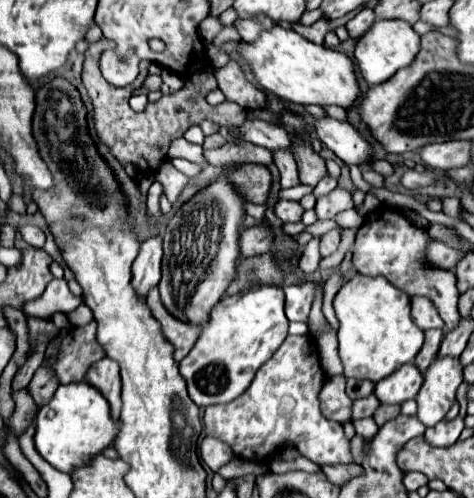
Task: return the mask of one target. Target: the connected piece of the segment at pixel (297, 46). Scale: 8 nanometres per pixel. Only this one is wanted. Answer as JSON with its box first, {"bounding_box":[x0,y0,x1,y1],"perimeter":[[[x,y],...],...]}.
{"bounding_box":[239,26,361,110],"perimeter":[[[275,26],[273,30],[261,32],[259,40],[251,44],[241,44],[239,52],[243,60],[249,64],[253,80],[263,90],[267,90],[269,94],[277,94],[283,100],[303,106],[317,104],[317,106],[339,106],[349,110],[361,96],[353,60],[339,50],[331,50],[305,40],[295,30]]]}

